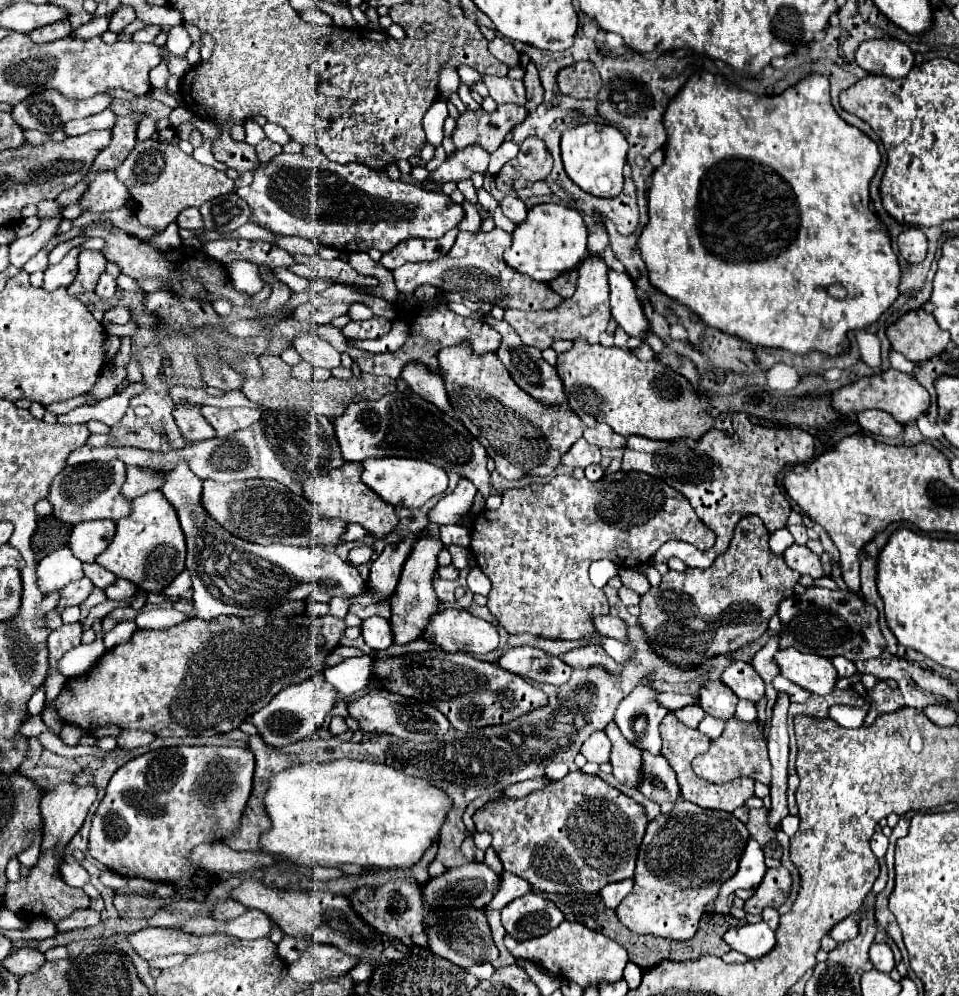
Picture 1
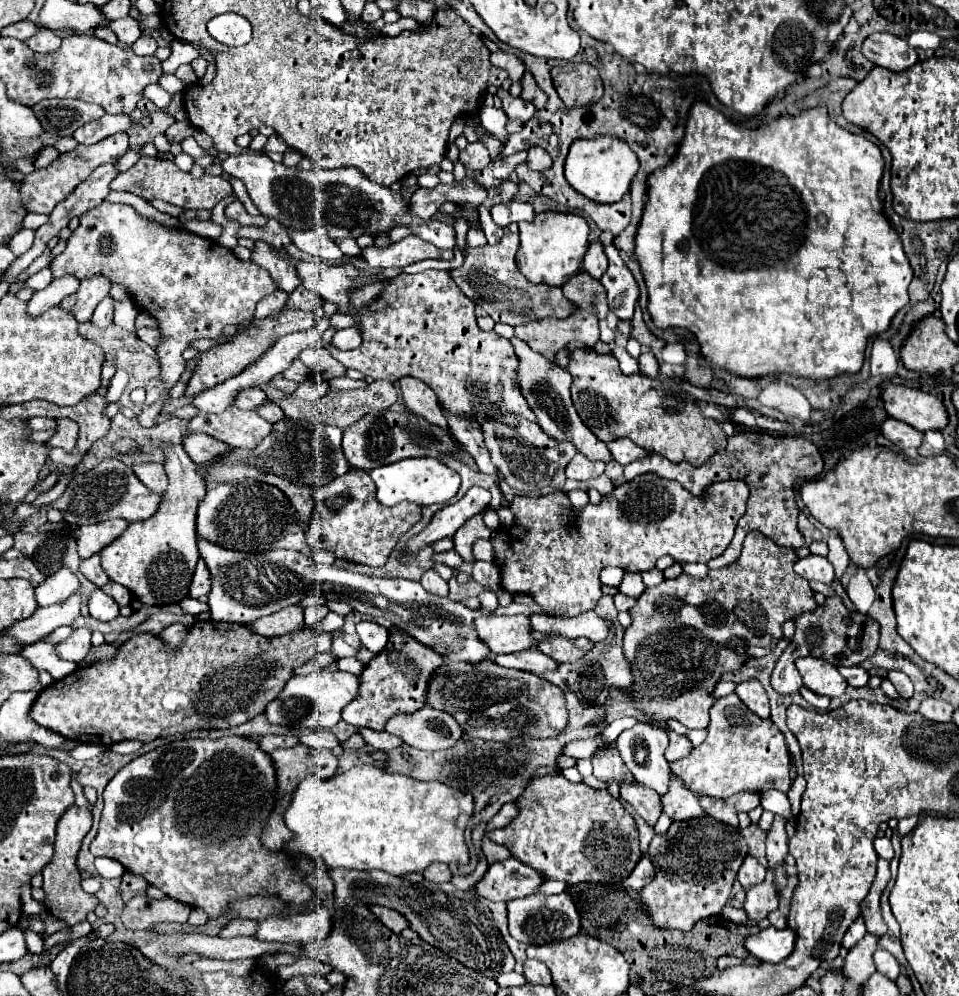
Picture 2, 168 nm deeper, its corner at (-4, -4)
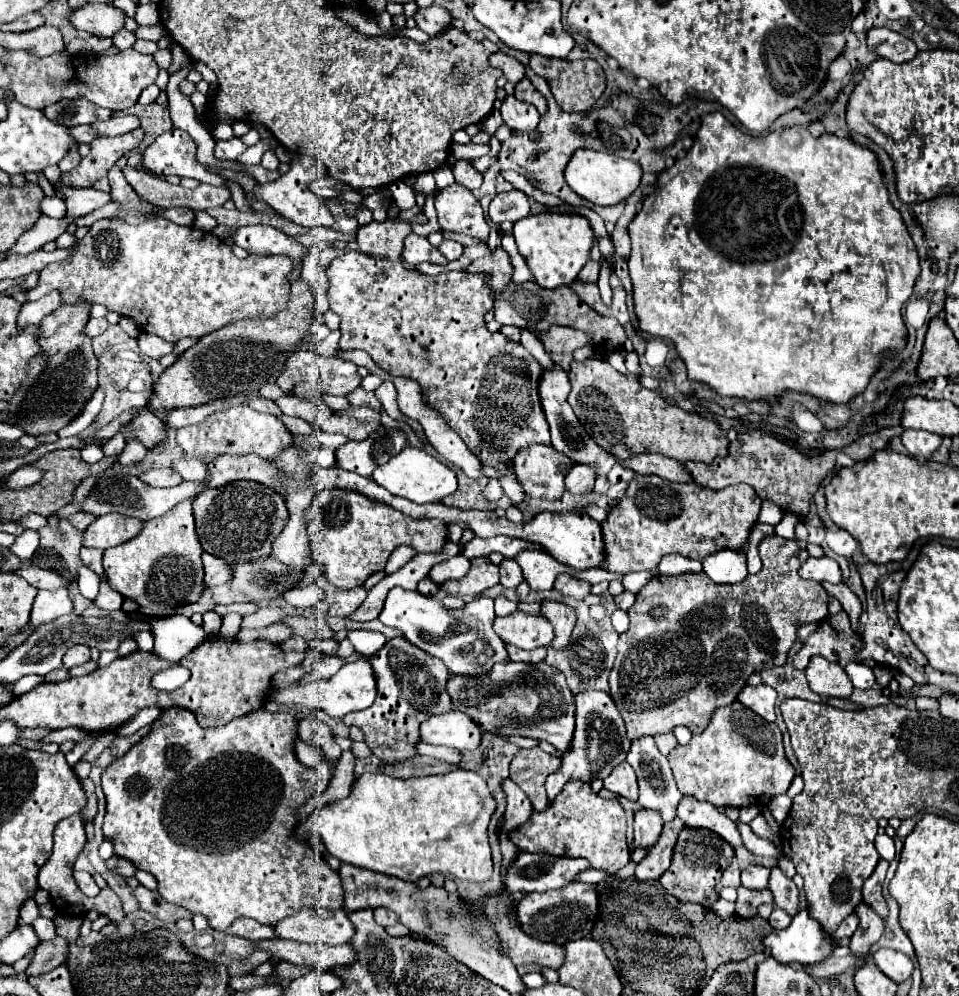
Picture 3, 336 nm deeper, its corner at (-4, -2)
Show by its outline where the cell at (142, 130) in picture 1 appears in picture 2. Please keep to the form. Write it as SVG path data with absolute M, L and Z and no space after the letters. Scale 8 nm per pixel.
M141 145L131 147L131 149L129 149L129 151L127 151L119 161L117 161L117 163L119 163L117 169L119 169L119 171L127 171L129 167L133 167L133 165L139 161L139 157L141 157L141 149L143 149Z

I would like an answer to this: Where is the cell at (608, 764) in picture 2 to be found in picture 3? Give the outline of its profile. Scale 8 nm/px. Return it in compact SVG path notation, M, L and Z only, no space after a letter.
M627 761L619 763L611 771L611 775L603 779L603 787L613 793L619 793L621 797L627 797L629 801L637 801L637 777Z

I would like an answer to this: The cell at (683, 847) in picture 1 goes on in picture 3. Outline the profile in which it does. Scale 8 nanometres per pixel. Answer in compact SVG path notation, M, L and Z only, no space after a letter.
M691 827L683 829L675 847L673 863L661 875L659 881L673 897L681 901L695 901L701 903L703 907L709 907L717 899L717 893L713 889L719 883L721 873L729 867L733 855L735 855L733 847L727 841L723 841L719 835L707 829L691 829Z

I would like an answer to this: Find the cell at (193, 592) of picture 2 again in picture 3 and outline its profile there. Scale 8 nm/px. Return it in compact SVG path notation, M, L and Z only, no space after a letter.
M203 553L203 567L205 567L205 585L207 587L223 585L233 577L233 573L229 571L231 563L227 563L223 559L217 559L209 553Z

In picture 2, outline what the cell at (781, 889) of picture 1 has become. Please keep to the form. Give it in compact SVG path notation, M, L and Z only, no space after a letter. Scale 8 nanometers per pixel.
M769 869L763 883L755 885L755 889L746 890L745 911L749 919L757 923L765 919L769 911L777 909L777 905L779 905L779 893L775 889L775 881L771 881L771 869Z

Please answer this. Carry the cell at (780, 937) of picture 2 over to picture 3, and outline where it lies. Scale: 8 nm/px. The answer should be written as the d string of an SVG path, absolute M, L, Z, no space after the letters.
M805 905L787 929L773 931L765 937L765 947L779 963L811 965L831 957L837 939L823 931L819 921L809 917L809 905Z

